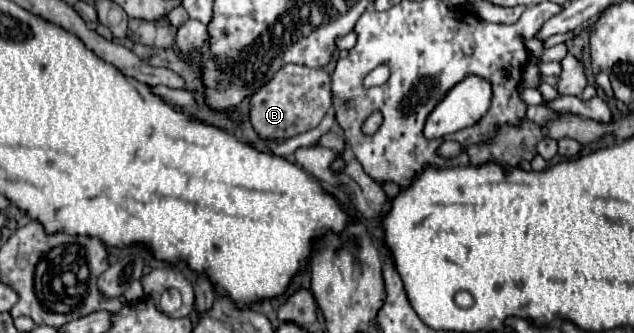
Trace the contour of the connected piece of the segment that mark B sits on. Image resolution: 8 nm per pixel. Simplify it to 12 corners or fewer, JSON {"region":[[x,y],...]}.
{"region":[[286,64],[250,96],[260,138],[316,128],[330,106],[324,68]]}

